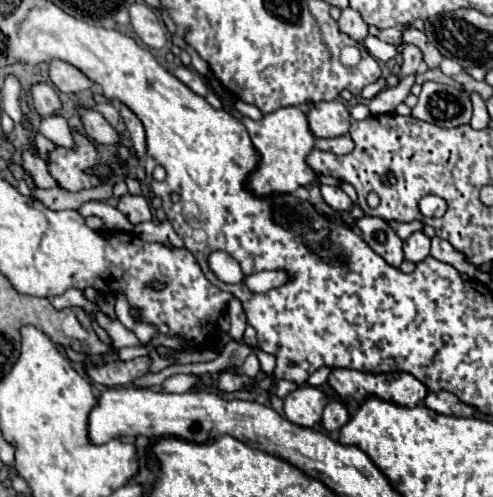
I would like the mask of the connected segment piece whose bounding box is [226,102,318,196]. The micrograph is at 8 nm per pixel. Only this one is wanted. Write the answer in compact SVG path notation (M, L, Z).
M226 102L226 110L230 110L238 120L244 122L244 126L246 126L250 138L252 138L252 144L256 146L256 150L262 156L260 166L248 178L248 188L256 196L268 196L268 194L274 194L274 192L276 194L294 192L298 186L308 186L318 178L318 174L306 162L308 154L314 148L314 134L312 134L310 126L308 126L306 112L302 112L298 106L278 108L276 112L266 114L258 122L250 120L250 118L244 118L240 112L232 110L228 102Z

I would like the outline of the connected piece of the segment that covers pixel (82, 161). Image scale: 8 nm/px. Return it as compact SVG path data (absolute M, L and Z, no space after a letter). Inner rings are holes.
M74 134L74 140L78 144L76 150L58 146L48 162L50 174L62 188L70 192L98 186L98 178L92 170L96 166L96 148L80 134Z

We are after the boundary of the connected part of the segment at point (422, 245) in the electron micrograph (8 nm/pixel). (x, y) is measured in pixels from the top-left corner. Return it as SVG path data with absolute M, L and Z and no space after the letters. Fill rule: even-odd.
M414 232L410 238L404 240L404 256L410 262L420 262L430 254L430 238L426 238L422 232Z

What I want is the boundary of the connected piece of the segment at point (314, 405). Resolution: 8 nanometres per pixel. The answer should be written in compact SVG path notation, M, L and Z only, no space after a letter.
M304 384L286 396L284 414L290 422L312 428L314 424L318 424L322 420L322 410L324 410L326 402L328 400L322 390Z

